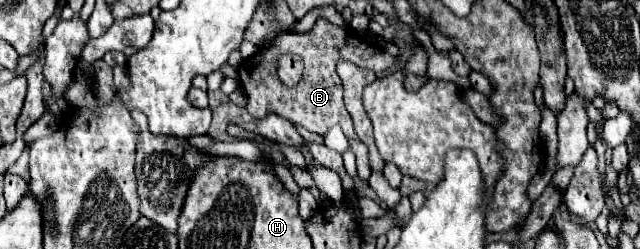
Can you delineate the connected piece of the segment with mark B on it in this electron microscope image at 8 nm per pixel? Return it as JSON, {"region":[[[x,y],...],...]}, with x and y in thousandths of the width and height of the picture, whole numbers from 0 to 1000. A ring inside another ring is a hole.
{"region":[[[497,80],[484,129],[478,129],[478,137],[469,137],[469,129],[438,137],[428,161],[428,185],[406,201],[400,225],[378,241],[378,257],[372,265],[372,313],[375,313],[378,361],[388,394],[388,450],[397,474],[416,474],[419,458],[431,458],[431,466],[453,482],[456,498],[469,498],[478,522],[494,530],[500,546],[528,498],[538,522],[538,546],[544,554],[544,578],[556,618],[556,659],[559,659],[556,683],[559,683],[563,723],[575,731],[578,691],[581,691],[575,667],[575,594],[569,570],[559,562],[559,546],[550,514],[550,474],[547,474],[544,442],[538,434],[534,329],[525,297],[528,241],[547,241],[550,257],[563,257],[566,273],[584,281],[588,297],[600,289],[603,273],[609,273],[616,257],[616,225],[609,225],[597,193],[591,193],[578,169],[569,169],[566,153],[556,153],[547,120],[531,112],[513,80]],[[444,209],[459,209],[475,249],[475,305],[466,329],[466,345],[459,345],[459,353],[447,353],[431,297],[434,225]]]}

